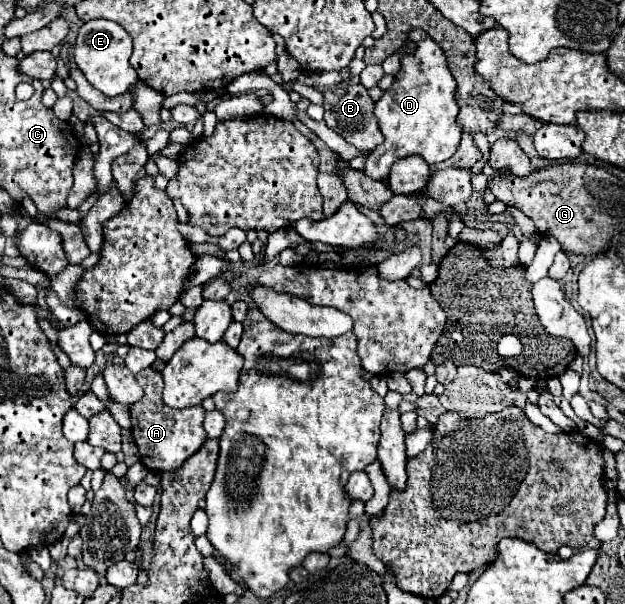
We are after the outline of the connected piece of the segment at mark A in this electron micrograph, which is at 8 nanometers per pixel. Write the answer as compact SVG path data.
M151 366L141 370L137 374L137 382L143 386L145 396L129 406L131 412L131 422L133 422L133 440L139 448L139 458L141 462L153 470L153 472L173 472L177 470L191 454L195 454L203 442L207 440L207 434L203 430L203 418L205 418L205 408L203 406L191 406L183 410L175 410L163 404L163 376L161 372L153 370Z

